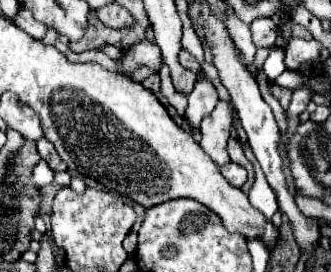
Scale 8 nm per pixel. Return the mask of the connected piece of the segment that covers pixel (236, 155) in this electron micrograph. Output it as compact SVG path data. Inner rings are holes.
M229 139L227 151L229 151L229 157L231 157L231 161L233 161L233 163L237 163L237 165L243 165L243 167L247 169L247 173L249 173L249 179L247 179L245 187L251 187L251 185L253 185L253 181L255 181L255 171L253 171L253 165L251 165L251 161L247 161L247 157L245 157L245 153L243 153L243 149L241 149L239 141L237 141L237 139Z

